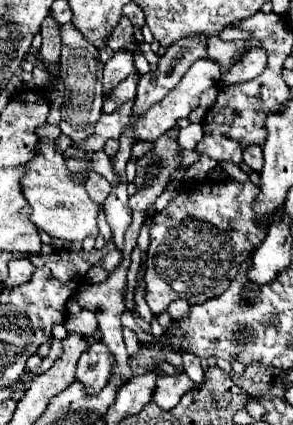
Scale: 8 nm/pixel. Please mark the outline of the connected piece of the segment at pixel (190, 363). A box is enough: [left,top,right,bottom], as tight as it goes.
[182,353,204,385]

